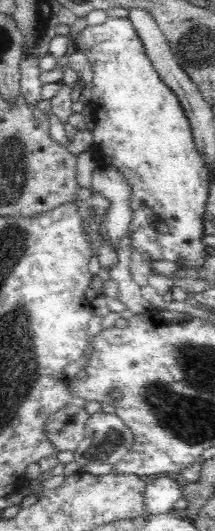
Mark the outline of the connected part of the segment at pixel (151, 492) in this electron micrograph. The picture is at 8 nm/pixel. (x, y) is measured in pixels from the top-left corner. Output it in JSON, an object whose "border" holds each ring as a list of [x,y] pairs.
{"border":[[[168,475],[153,477],[146,484],[144,508],[147,515],[161,515],[172,511],[173,504],[182,497],[182,491]]]}

